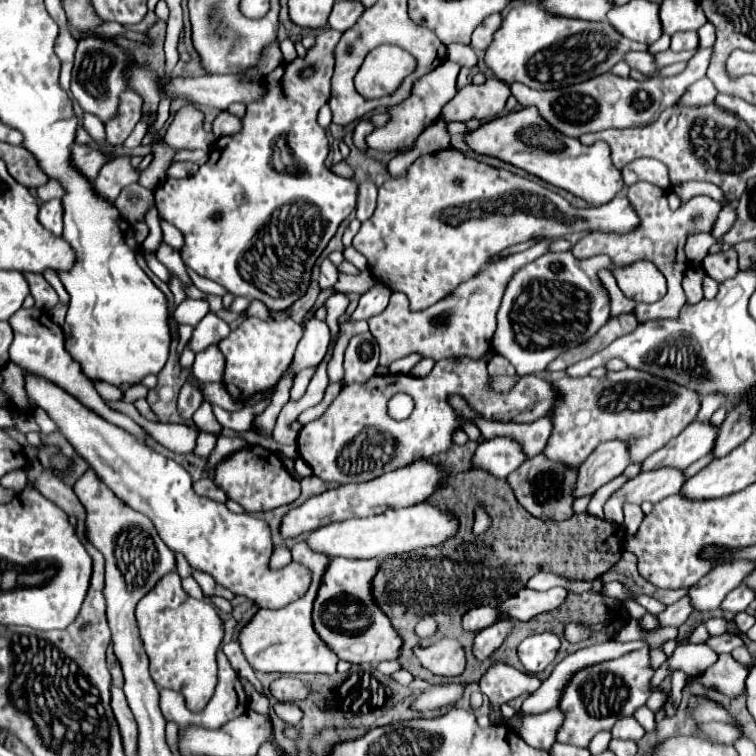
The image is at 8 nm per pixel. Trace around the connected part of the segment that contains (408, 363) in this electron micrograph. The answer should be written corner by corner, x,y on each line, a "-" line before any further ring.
415,353
407,355
407,357
403,357
391,365
391,373
405,373
407,375
421,359
423,359
423,355
415,355

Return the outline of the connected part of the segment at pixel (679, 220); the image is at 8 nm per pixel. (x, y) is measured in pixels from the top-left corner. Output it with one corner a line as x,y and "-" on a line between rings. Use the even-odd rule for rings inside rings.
647,183
631,185
627,189
627,197
629,197
631,205
635,205
635,211
639,213
639,217
643,217
641,229
639,231
635,229
635,235
627,233
625,237
611,235
611,233
587,233
579,243
575,243
575,247
571,249
571,253
577,259
589,259
593,255
609,255
613,259
613,263
619,265
619,267
631,265
631,263
641,261
641,259
647,257
647,261
653,261
659,267
659,271
665,275
667,285
669,285
667,295
663,299
659,299
657,303
651,303
651,305
647,305
647,303
633,303
633,301
629,301
621,293
621,289
617,287
615,279
607,277
607,271
599,271
601,285
605,287
605,291
609,295
611,317
617,317
617,315
623,315
623,313
633,313
639,323
661,321
661,319
679,319
679,313
681,313
683,305
687,303
683,287
681,287
681,281
683,281
683,277
685,277
685,273
689,269
689,261
687,261
687,257
683,253
685,241
693,233
710,233
712,231
717,216
721,211
721,203
703,195
701,199
691,197
686,204
681,205
675,211
671,211
669,205
667,205
667,193
665,193
665,189
659,189
659,187
647,185
-
667,309
669,309
671,315
669,317
659,317
659,315
667,313

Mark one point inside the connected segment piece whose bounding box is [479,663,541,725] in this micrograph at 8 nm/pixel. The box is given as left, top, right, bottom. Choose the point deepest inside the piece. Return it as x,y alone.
501,683

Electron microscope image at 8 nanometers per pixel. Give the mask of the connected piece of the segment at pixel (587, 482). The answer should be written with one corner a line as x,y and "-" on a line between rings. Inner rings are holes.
605,441
601,443
589,457
587,461
579,467
579,477
577,477
577,489
575,495
583,497
587,493
597,491
611,479
619,477
625,467
631,463
629,457
629,443
627,441
-
589,465
589,469
585,469

